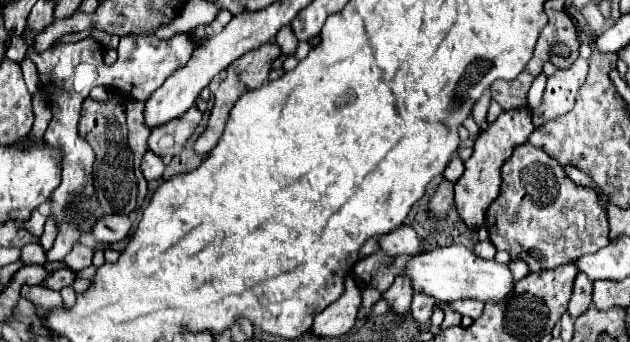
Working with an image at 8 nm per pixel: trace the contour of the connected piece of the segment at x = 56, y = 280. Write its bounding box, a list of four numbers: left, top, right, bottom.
[42,269,76,291]

